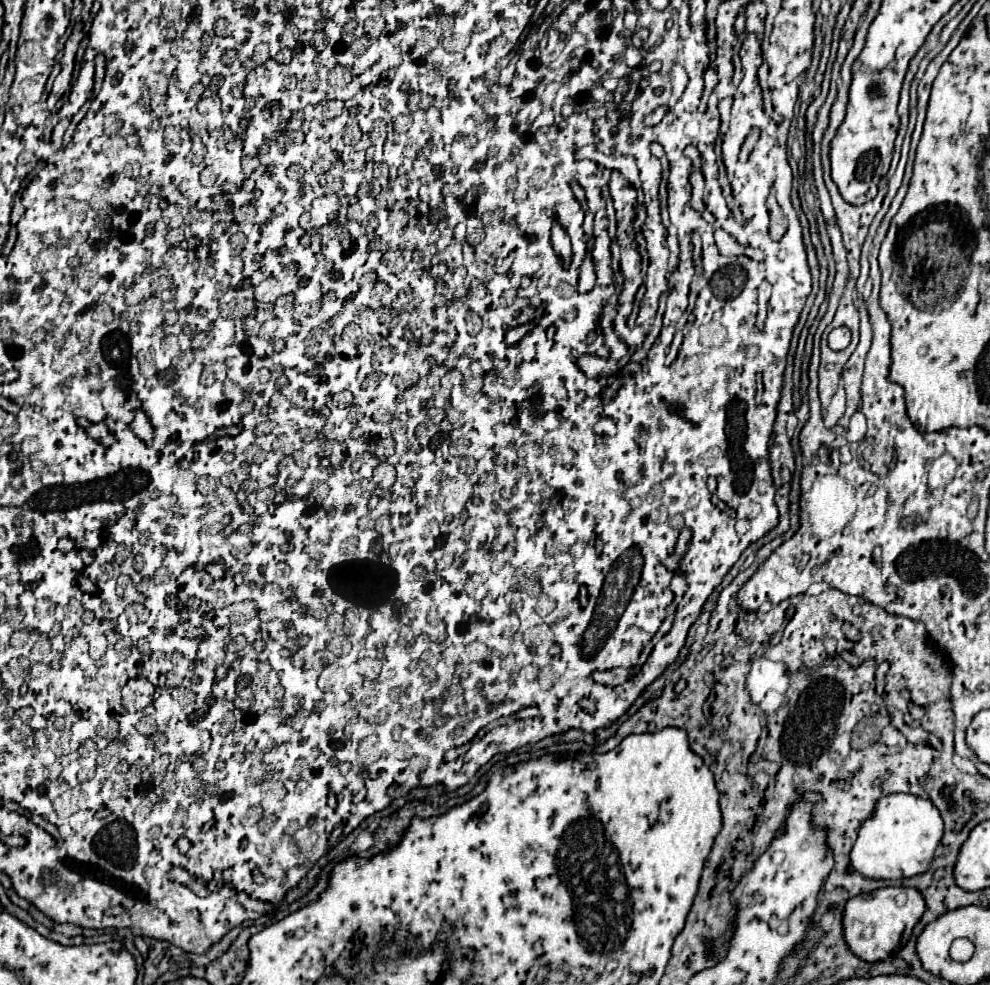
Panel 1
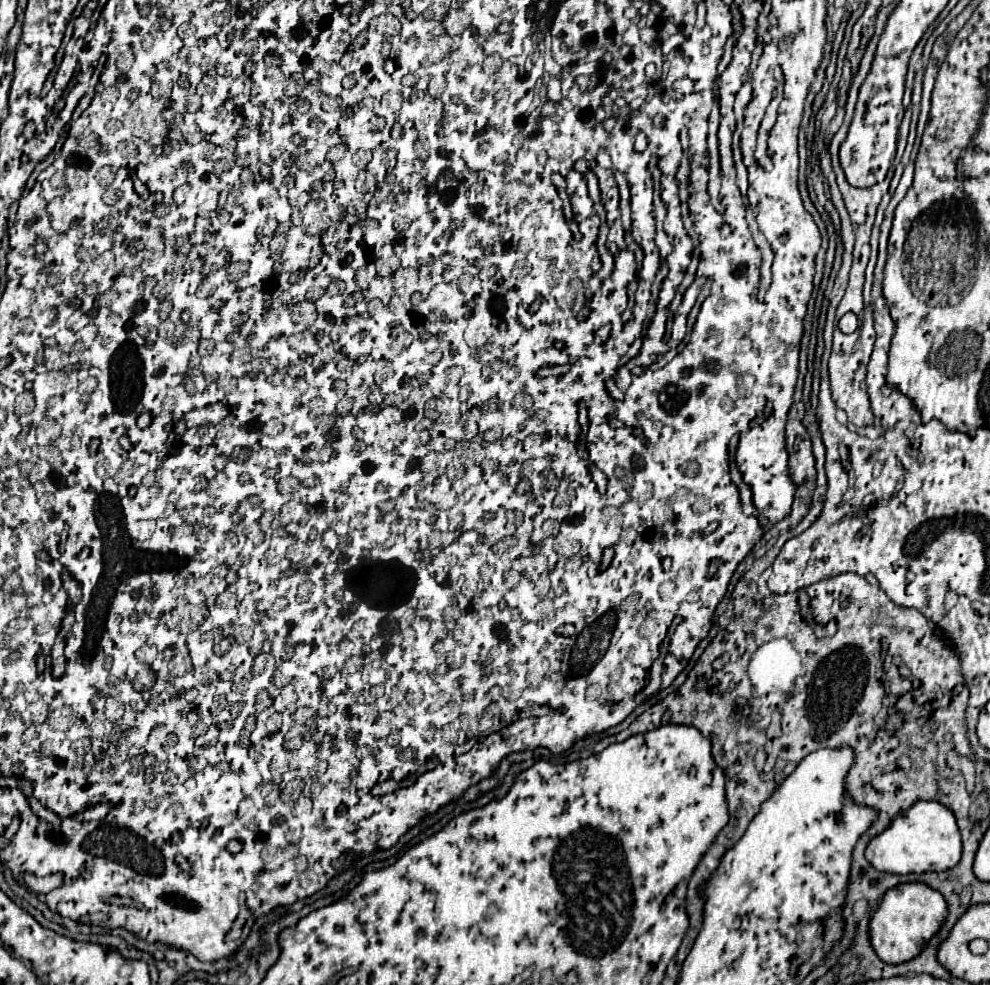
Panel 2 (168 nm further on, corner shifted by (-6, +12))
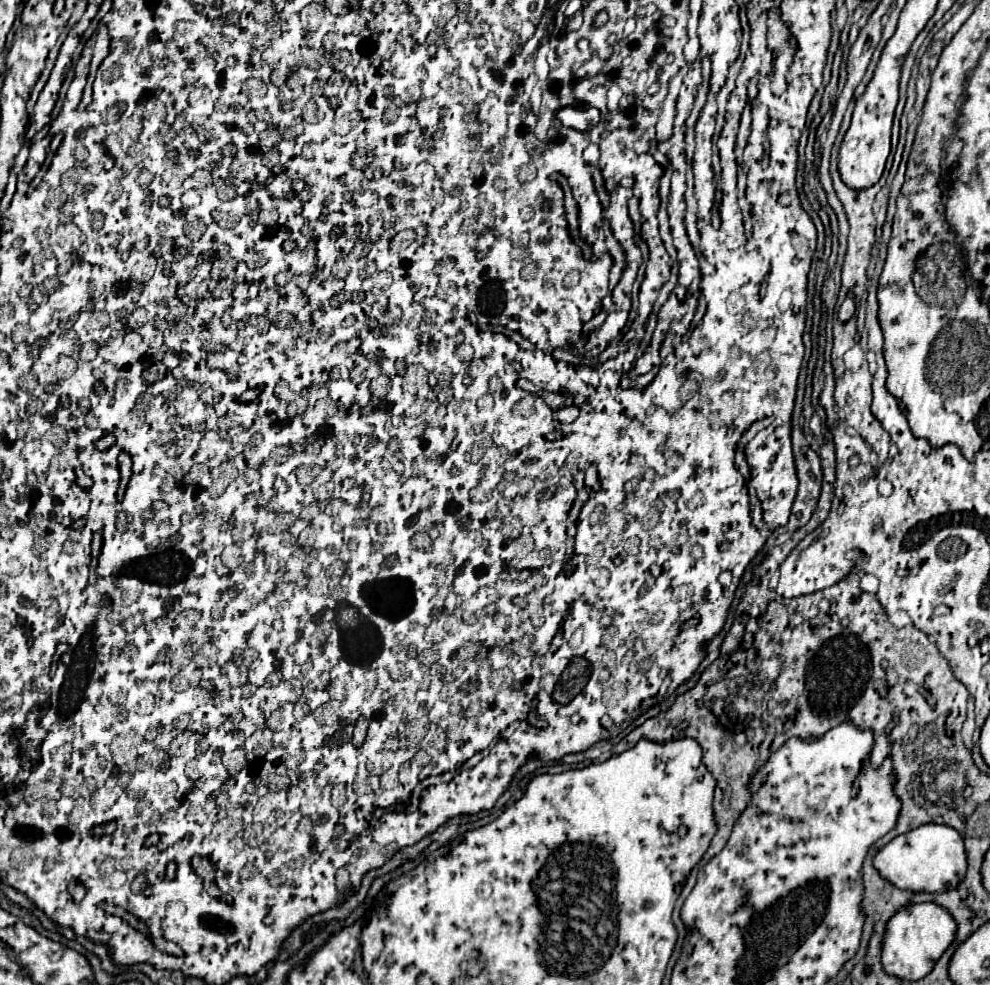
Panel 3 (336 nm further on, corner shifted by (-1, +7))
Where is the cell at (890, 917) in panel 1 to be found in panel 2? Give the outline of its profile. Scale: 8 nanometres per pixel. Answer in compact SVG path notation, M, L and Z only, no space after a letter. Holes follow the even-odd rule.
M910 882L888 890L876 914L870 920L870 940L876 954L886 964L900 964L912 960L926 948L932 936L940 930L940 926L946 920L946 912L948 908L944 896L926 884Z

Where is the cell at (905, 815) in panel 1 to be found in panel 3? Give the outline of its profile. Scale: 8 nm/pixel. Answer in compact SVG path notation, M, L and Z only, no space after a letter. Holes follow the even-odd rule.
M925 823L881 847L873 857L873 867L883 879L891 881L899 889L909 889L915 893L951 889L957 881L961 881L967 869L963 837L949 825Z

